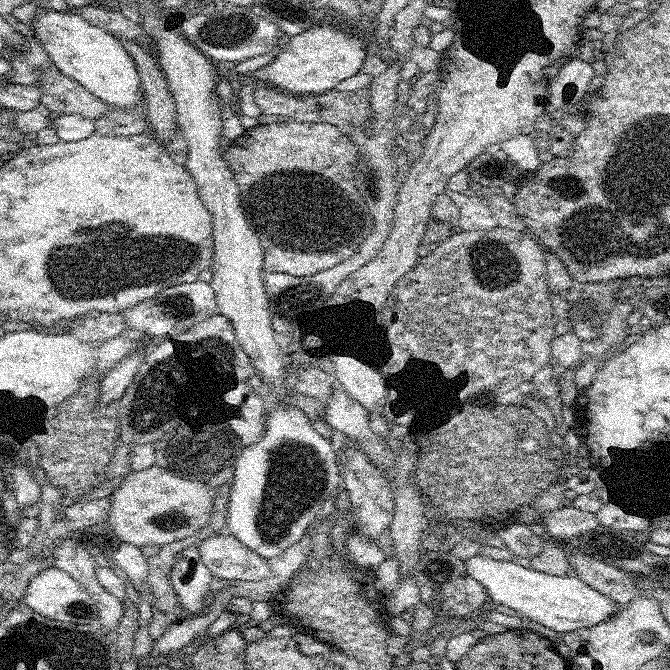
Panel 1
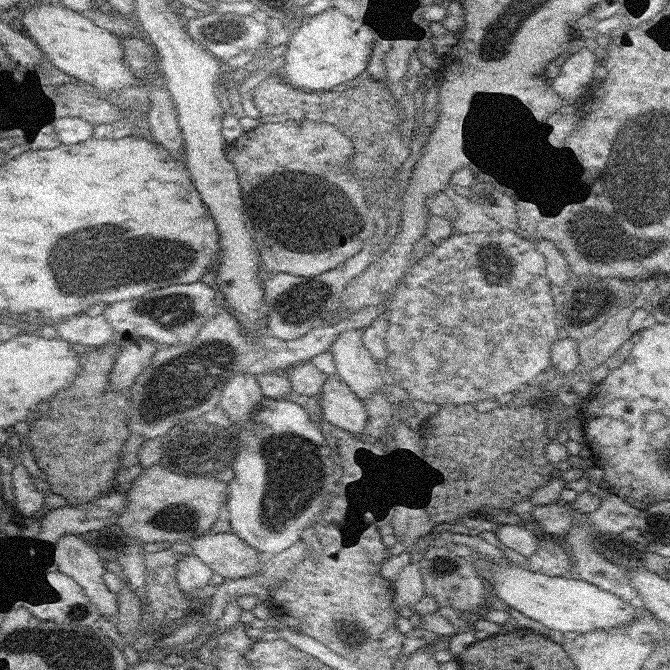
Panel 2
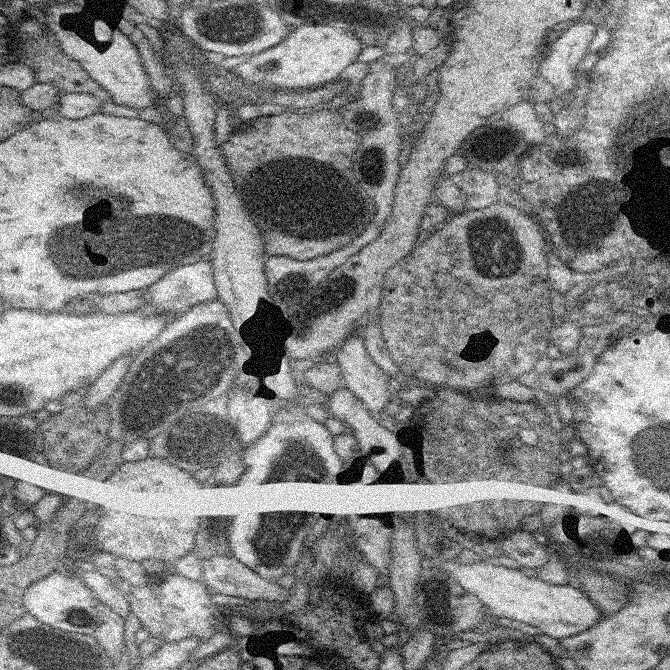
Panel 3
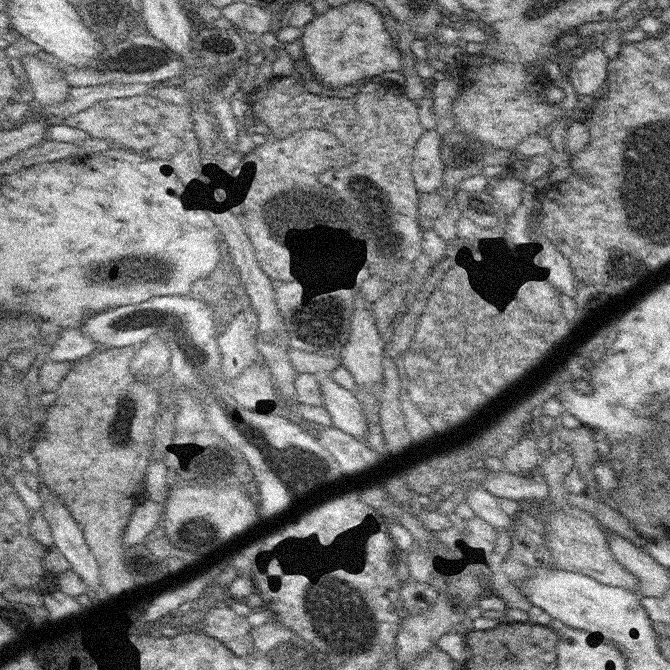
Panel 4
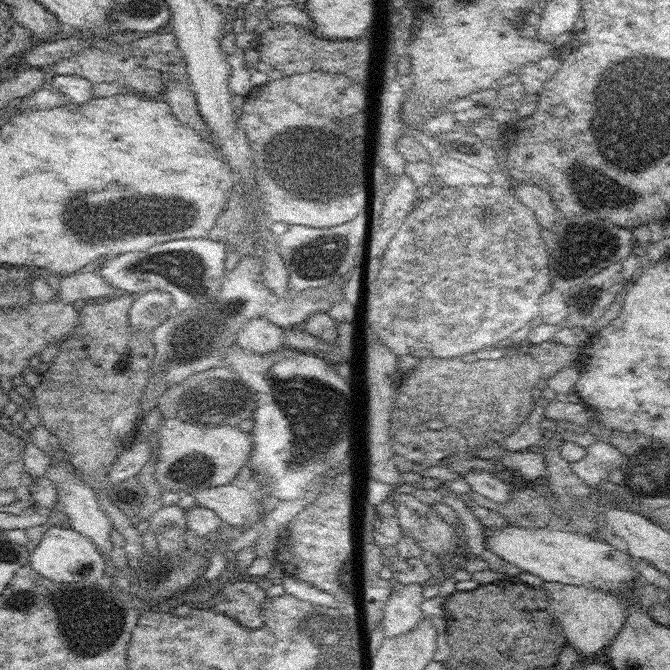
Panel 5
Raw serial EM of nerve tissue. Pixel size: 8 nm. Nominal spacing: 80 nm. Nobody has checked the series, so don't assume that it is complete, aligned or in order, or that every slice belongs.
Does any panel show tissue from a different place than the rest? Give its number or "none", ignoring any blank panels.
none

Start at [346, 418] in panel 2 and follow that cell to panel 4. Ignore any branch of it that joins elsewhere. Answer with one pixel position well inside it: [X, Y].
[345, 409]

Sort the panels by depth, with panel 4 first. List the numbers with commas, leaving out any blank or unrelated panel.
4, 5, 2, 1, 3

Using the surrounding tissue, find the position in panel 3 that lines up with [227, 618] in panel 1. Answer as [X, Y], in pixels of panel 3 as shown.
[226, 636]

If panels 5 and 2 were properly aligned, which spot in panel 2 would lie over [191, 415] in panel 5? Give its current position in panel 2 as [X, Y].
[179, 461]

